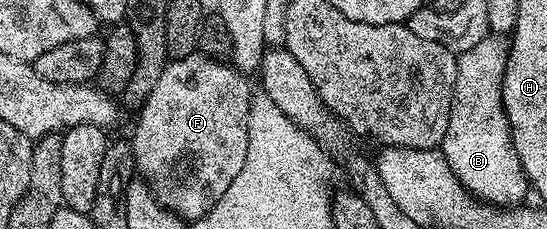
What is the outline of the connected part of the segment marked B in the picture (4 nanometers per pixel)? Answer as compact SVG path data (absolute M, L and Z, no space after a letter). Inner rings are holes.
M491 33L470 50L457 55L457 76L449 125L441 144L450 169L475 198L500 207L518 206L529 184L513 149L510 125L502 101L507 41Z

